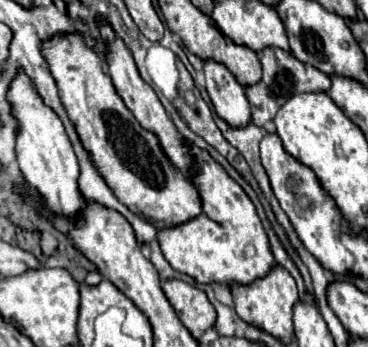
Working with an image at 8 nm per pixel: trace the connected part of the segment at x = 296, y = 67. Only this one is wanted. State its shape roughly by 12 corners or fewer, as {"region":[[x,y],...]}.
{"region":[[264,49],[262,81],[246,87],[252,123],[276,117],[296,93],[326,93],[328,75]]}

